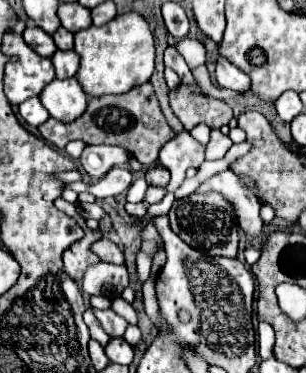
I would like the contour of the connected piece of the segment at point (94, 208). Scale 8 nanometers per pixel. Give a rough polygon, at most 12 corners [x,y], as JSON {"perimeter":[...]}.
{"perimeter":[[77,204],[85,218],[101,220],[103,208],[97,204]]}

